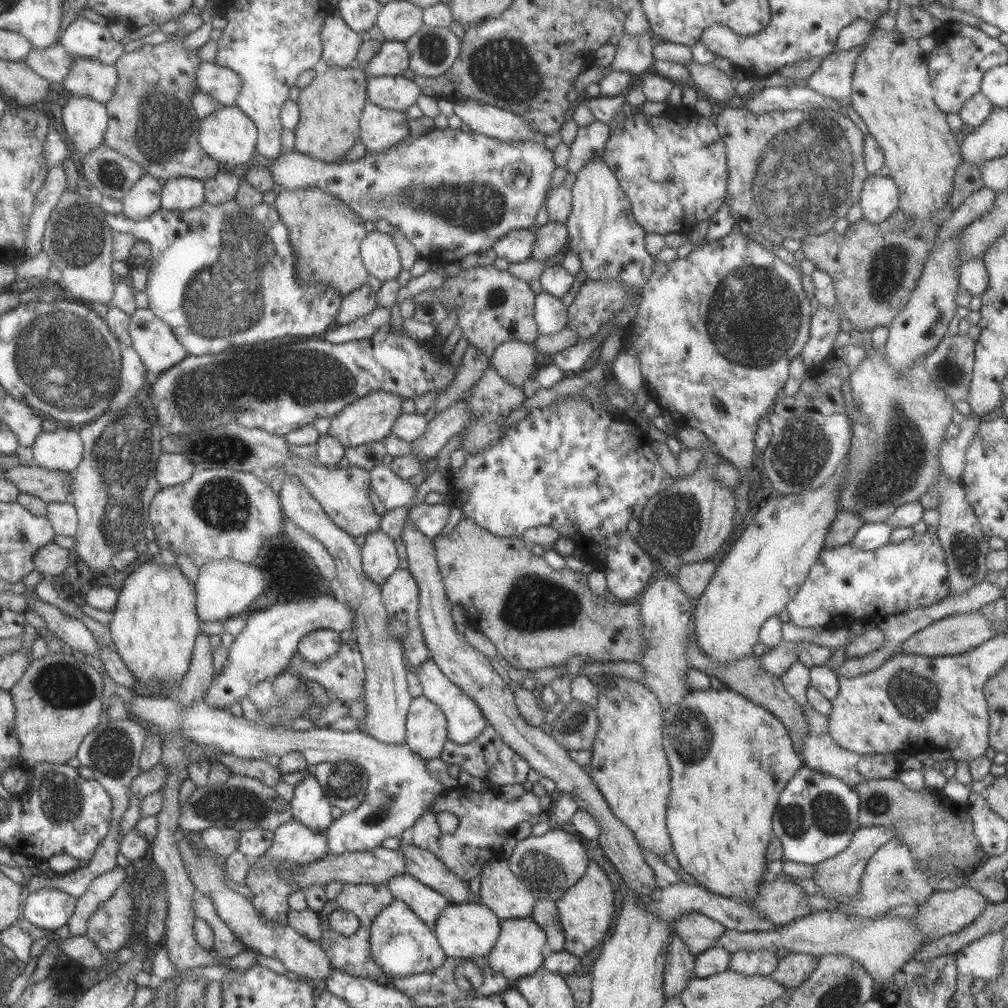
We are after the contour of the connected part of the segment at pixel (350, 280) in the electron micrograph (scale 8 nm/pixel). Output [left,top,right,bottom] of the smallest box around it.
[274,189,369,295]

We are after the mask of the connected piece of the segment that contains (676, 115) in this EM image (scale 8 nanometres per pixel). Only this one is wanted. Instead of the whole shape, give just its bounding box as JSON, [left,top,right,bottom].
[602,106,728,235]

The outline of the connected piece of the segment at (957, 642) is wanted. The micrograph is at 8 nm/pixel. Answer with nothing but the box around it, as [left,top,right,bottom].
[901,612,1000,657]

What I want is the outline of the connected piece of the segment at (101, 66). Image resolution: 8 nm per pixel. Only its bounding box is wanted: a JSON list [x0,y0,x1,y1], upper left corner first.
[63,55,118,105]

